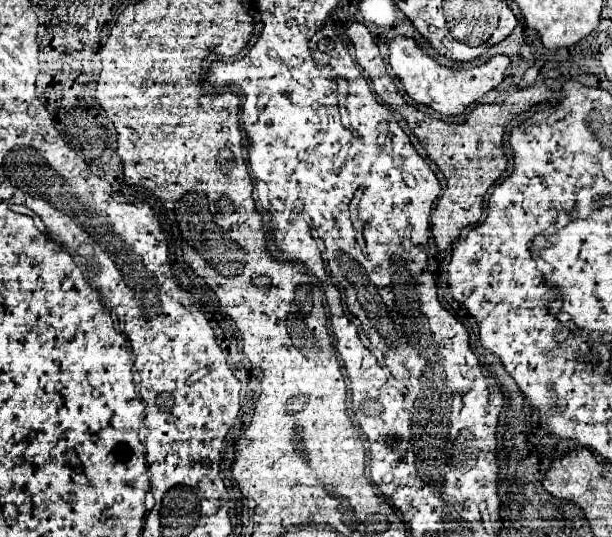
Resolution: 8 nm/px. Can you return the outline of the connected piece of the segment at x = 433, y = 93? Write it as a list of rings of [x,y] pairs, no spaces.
[[[399,35],[389,43],[389,63],[393,67],[393,73],[403,81],[403,87],[413,101],[429,105],[443,115],[455,115],[461,113],[469,103],[475,103],[487,91],[495,89],[503,81],[503,77],[506,77],[511,61],[508,56],[498,54],[473,69],[451,69],[439,65],[435,57],[427,55],[415,39]]]

